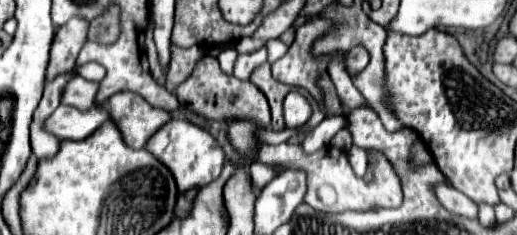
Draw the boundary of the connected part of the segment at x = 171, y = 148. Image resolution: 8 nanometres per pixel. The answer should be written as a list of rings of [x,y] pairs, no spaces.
[[[174,121],[170,123],[170,127],[162,127],[162,131],[158,131],[154,139],[150,139],[150,147],[146,149],[150,149],[152,155],[158,155],[158,159],[162,159],[170,167],[170,171],[176,175],[174,179],[178,183],[180,193],[188,189],[206,187],[208,183],[220,177],[226,163],[226,153],[220,143],[208,131],[186,121]]]

